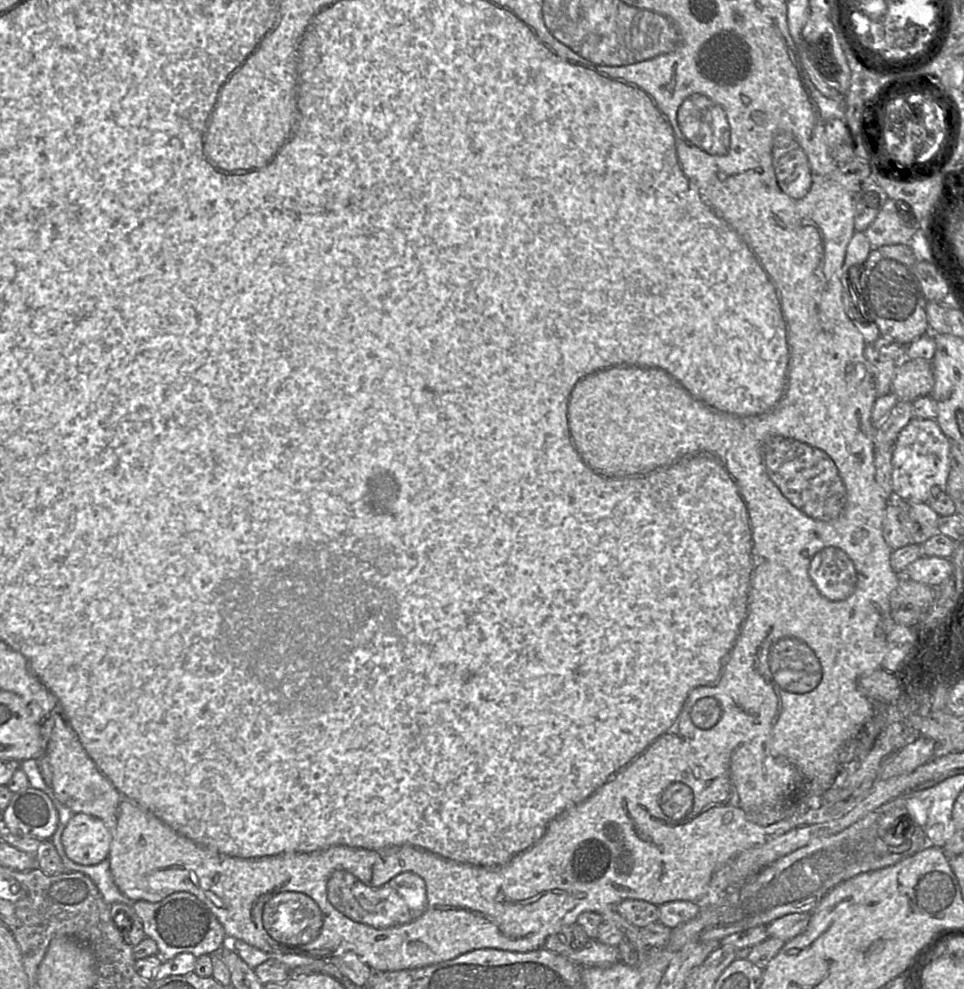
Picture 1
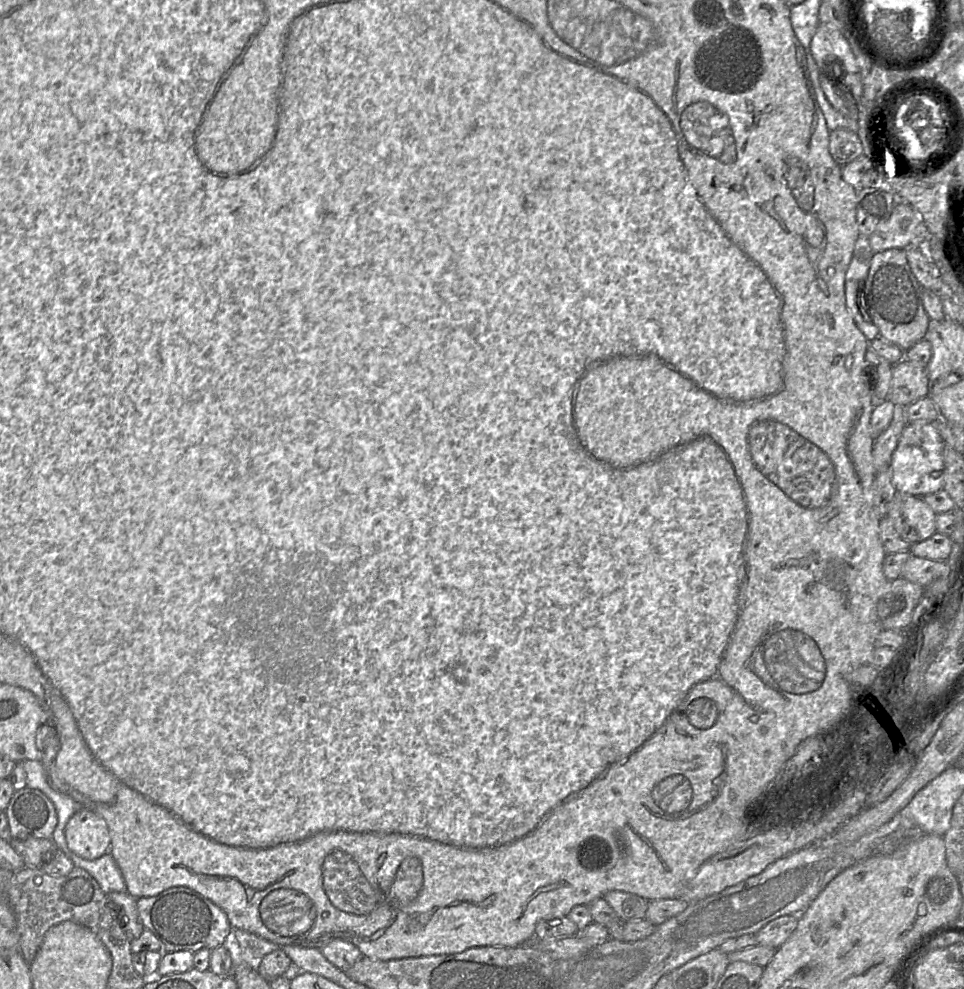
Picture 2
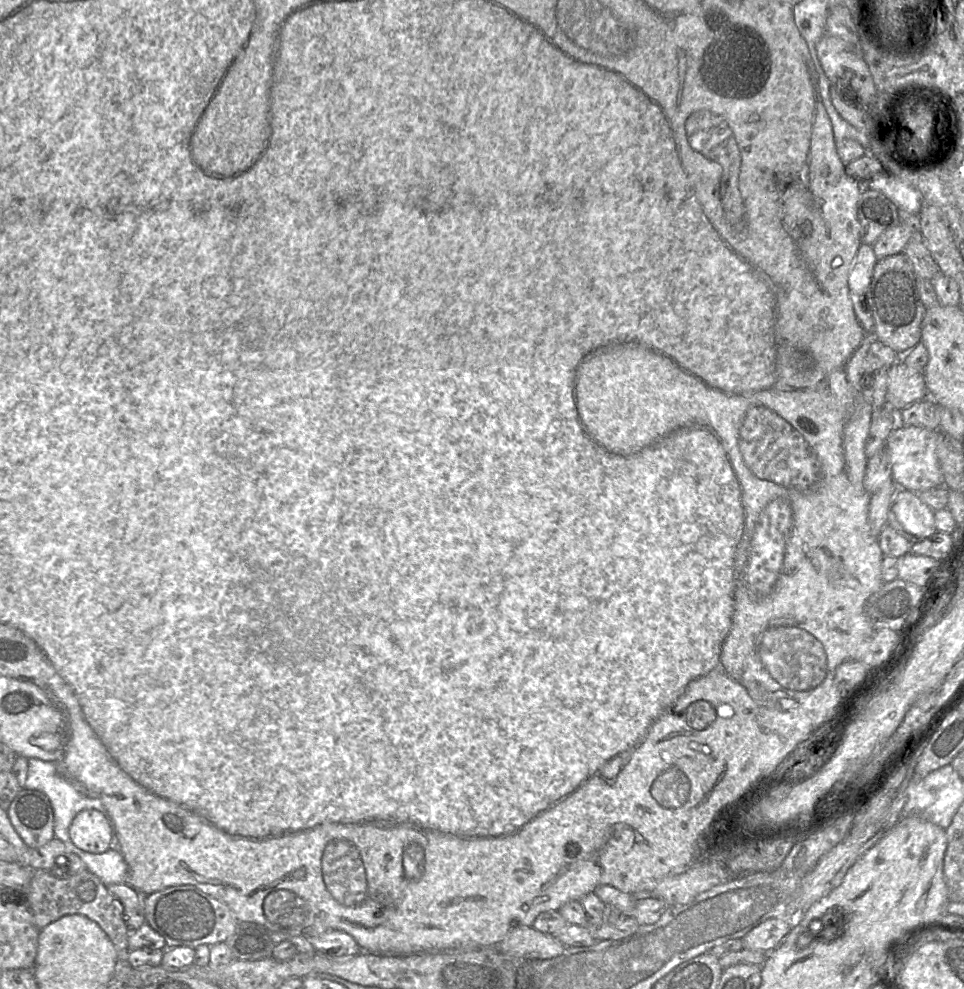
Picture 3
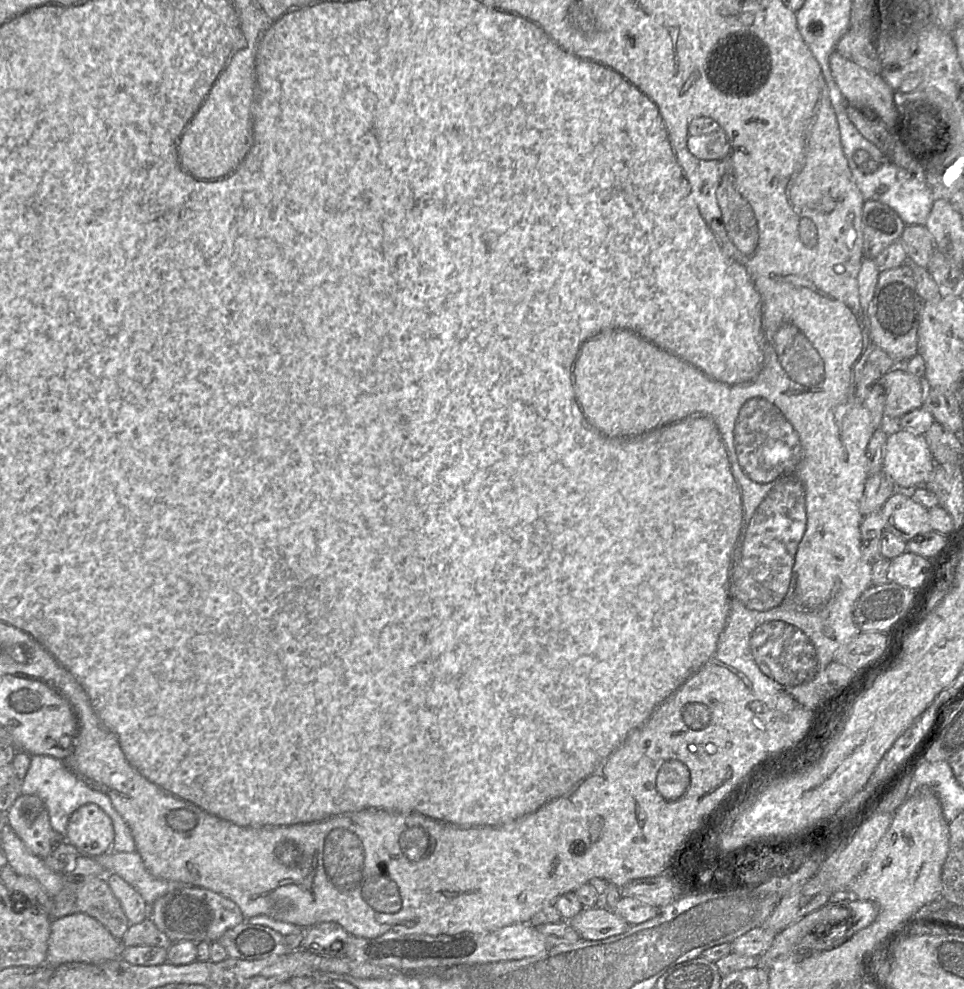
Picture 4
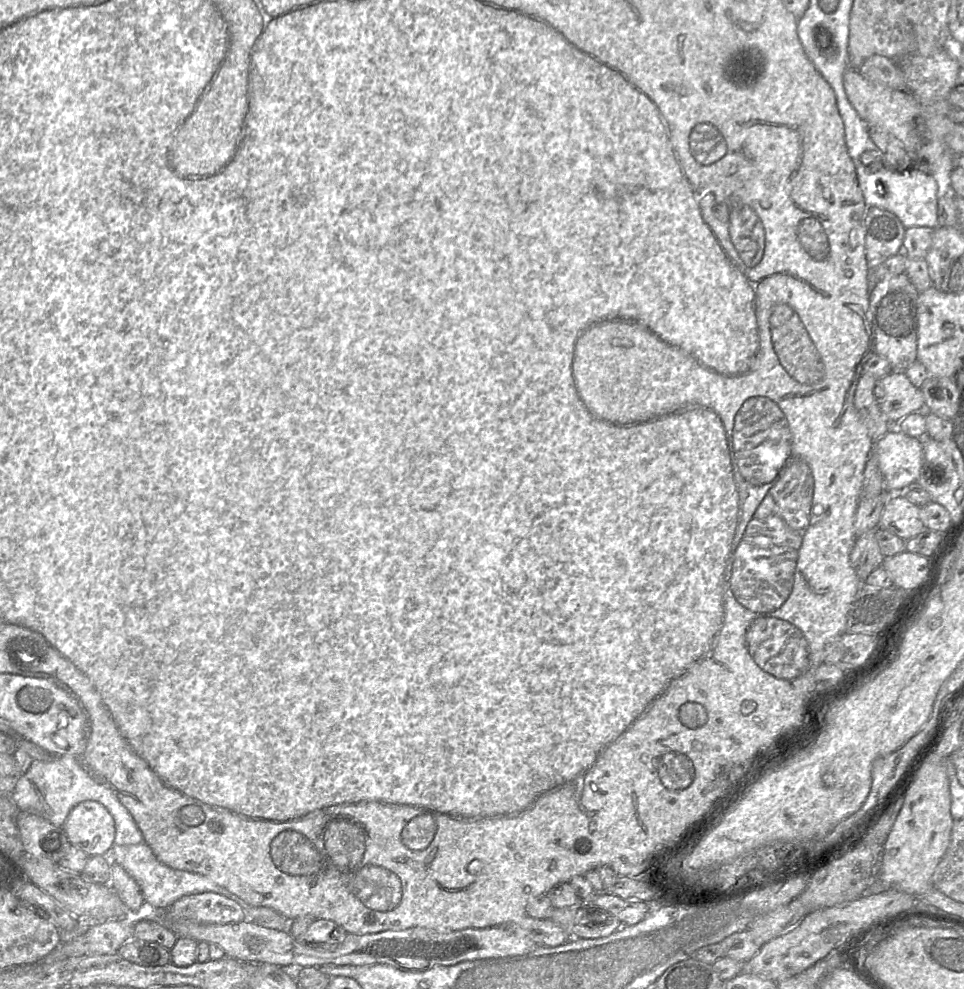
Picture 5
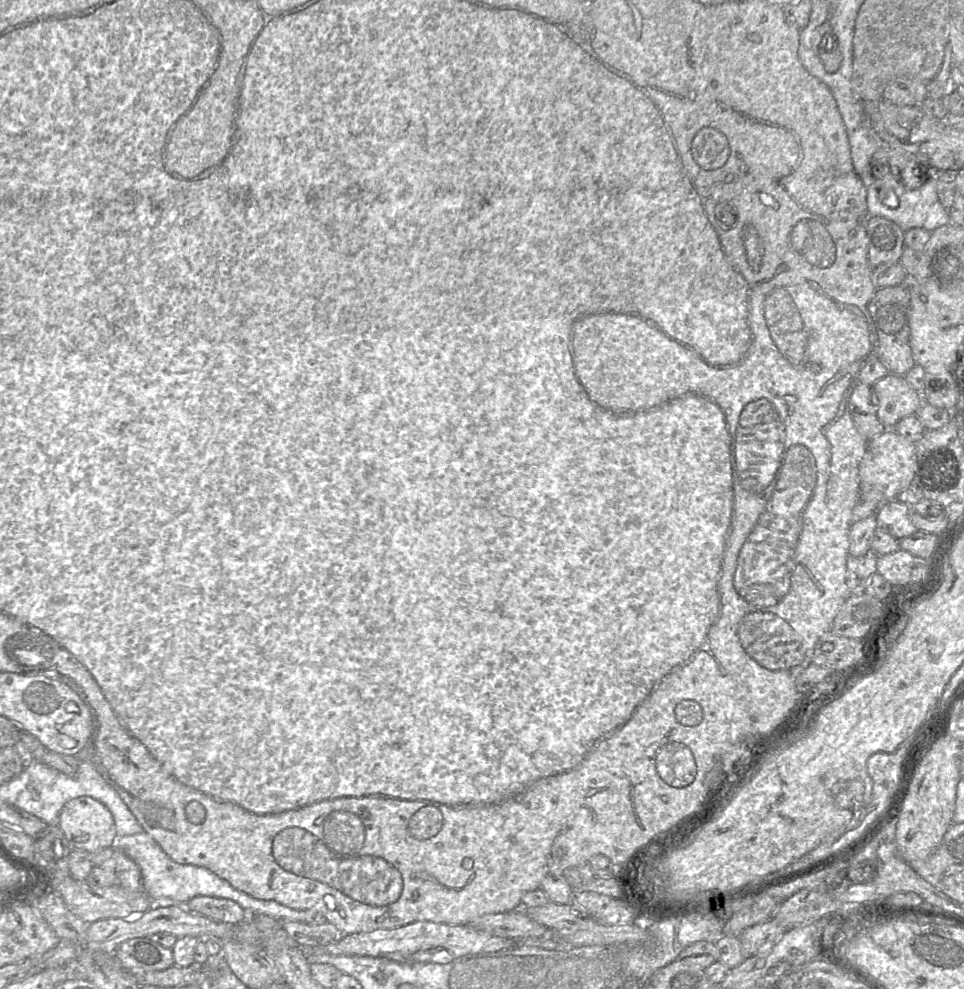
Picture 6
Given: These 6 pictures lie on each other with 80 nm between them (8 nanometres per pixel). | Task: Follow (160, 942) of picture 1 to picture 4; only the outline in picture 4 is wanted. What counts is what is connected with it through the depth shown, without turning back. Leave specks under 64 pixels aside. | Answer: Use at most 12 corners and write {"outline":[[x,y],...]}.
{"outline":[[174,890],[148,918],[172,943],[215,942],[244,921],[232,900]]}

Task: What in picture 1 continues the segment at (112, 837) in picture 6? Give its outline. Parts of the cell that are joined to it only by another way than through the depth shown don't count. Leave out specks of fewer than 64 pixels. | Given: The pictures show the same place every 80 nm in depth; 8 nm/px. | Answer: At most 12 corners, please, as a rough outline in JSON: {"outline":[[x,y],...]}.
{"outline":[[75,813],[61,836],[80,865],[108,858],[111,833],[97,817]]}

